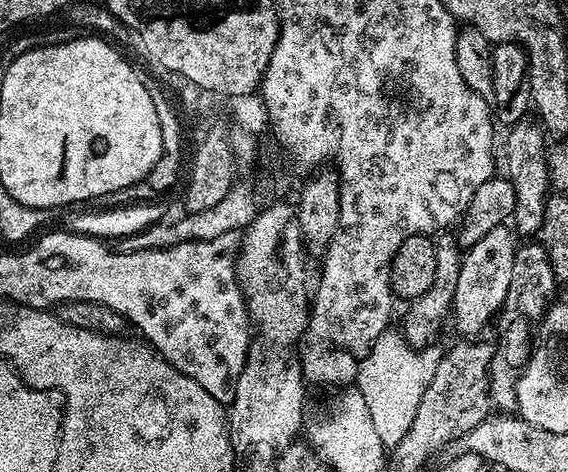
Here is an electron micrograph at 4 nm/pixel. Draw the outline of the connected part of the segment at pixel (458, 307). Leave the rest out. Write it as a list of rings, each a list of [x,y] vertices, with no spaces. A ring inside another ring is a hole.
[[[504,224],[492,228],[487,236],[464,251],[451,311],[452,321],[457,321],[457,330],[461,333],[459,335],[477,336],[488,322],[490,325],[496,319],[502,304],[505,303],[507,287],[511,285],[511,268],[515,264],[518,245],[514,231]]]

